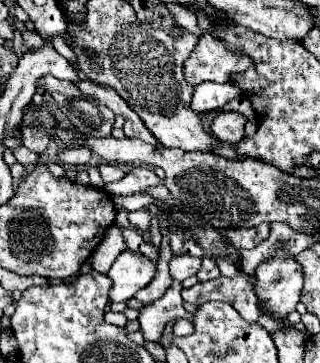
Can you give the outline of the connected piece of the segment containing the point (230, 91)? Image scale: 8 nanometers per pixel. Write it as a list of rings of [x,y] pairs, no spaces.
[[[199,83],[193,93],[191,109],[195,113],[207,113],[215,109],[223,109],[225,103],[229,103],[235,97],[241,97],[243,91],[235,83]]]

